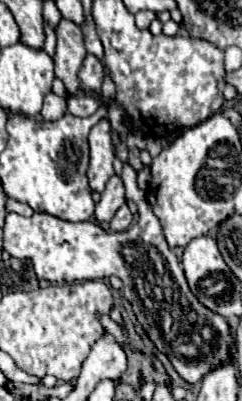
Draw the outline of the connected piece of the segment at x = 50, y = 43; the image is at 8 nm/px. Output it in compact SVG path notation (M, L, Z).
M44 21L44 31L46 35L44 50L53 58L56 49L56 34L46 21Z

